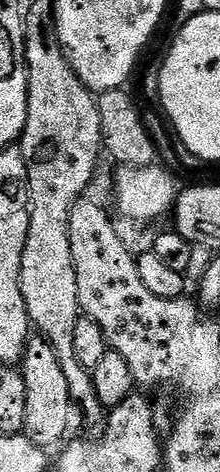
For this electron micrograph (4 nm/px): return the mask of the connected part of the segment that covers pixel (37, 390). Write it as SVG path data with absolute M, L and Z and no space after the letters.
M42 337L28 338L21 370L25 381L25 425L22 434L41 448L58 448L68 438L73 404L65 373L57 361L57 353L53 353L53 345L49 345L49 341Z

